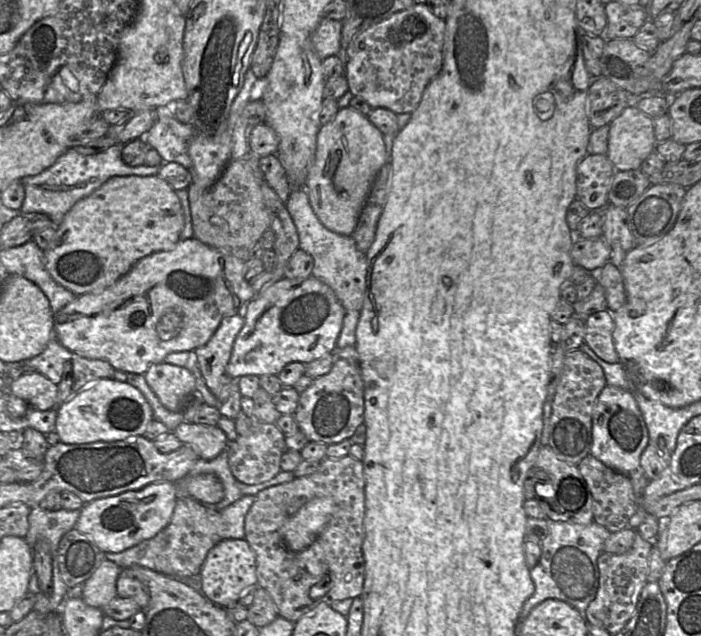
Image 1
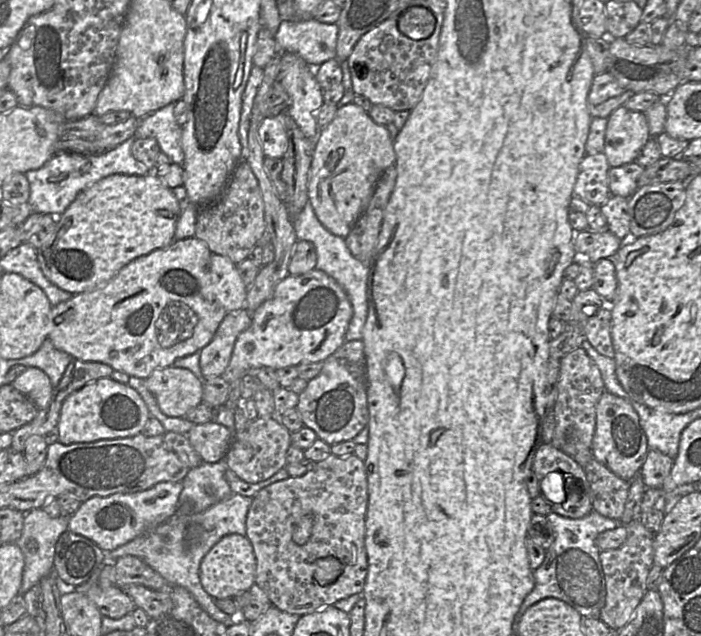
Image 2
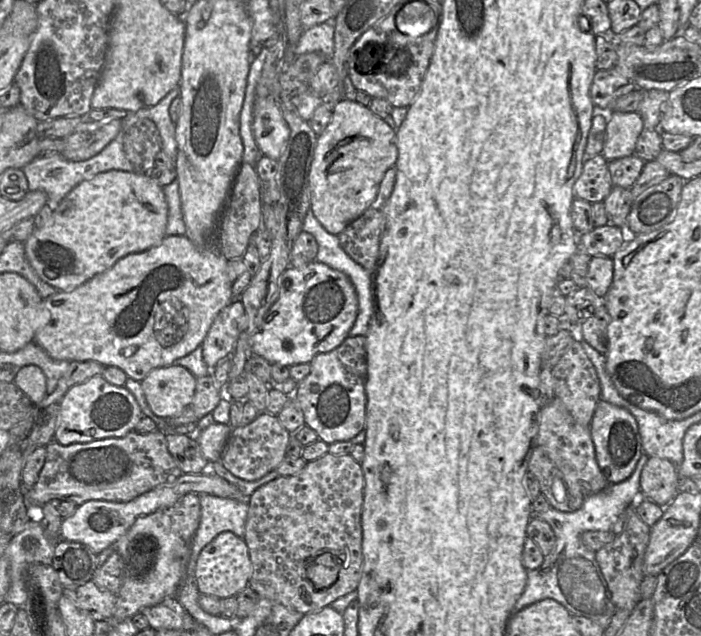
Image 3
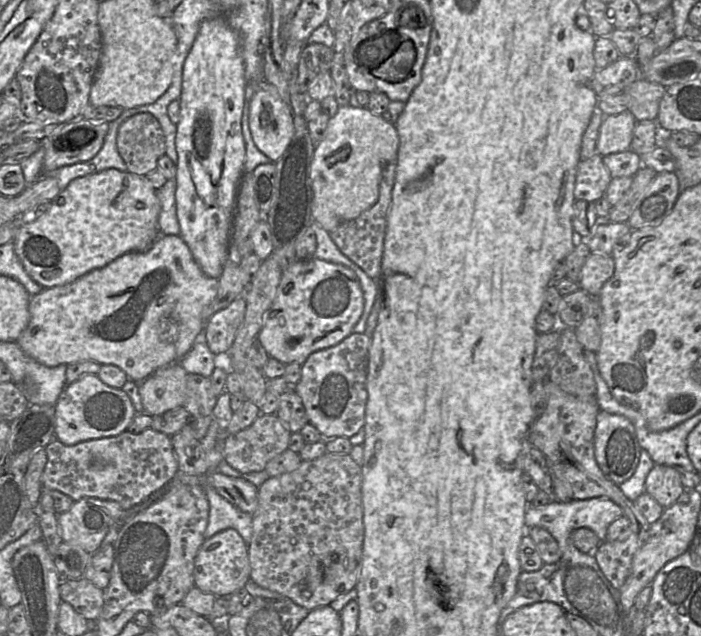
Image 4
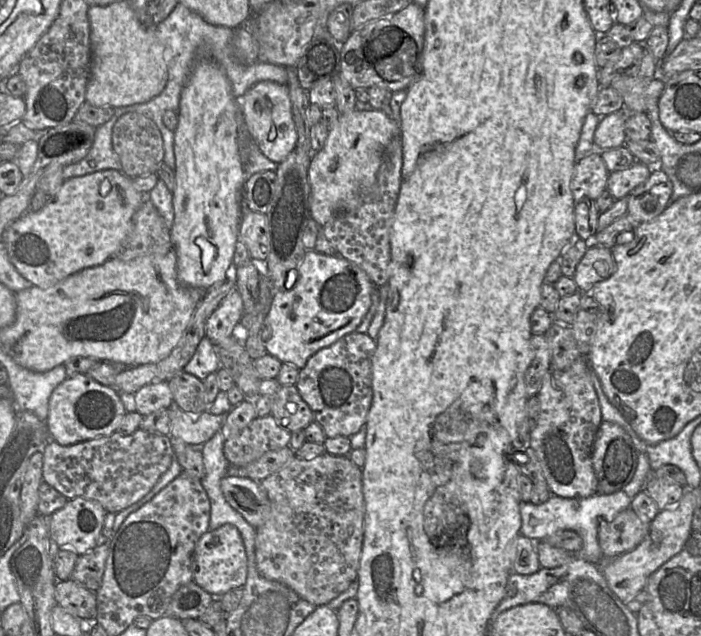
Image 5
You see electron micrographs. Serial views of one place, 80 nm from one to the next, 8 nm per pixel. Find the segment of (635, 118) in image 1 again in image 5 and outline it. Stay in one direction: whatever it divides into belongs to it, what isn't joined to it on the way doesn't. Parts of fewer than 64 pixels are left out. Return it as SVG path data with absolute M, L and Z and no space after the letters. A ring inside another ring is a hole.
M615 112L600 118L594 133L594 143L597 150L615 149L625 146L626 112Z

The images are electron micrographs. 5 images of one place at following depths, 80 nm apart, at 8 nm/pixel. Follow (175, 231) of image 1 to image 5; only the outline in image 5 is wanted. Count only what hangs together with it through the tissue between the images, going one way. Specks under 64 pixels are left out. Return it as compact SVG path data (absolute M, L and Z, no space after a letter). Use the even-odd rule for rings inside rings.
M114 169L101 170L72 177L38 211L27 211L11 223L1 236L8 256L17 271L32 285L42 289L51 287L83 269L98 266L115 255L125 239L132 217L147 194L138 191L133 179Z

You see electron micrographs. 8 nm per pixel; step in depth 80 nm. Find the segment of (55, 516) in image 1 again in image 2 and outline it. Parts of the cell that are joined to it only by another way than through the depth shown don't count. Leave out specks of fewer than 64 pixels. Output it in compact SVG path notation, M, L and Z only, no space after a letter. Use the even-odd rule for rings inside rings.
M35 508L26 512L22 534L16 540L16 545L20 548L24 557L24 568L19 595L23 596L31 587L39 584L40 580L49 576L53 569L55 545L60 535L68 530L69 516L50 517L42 508Z

